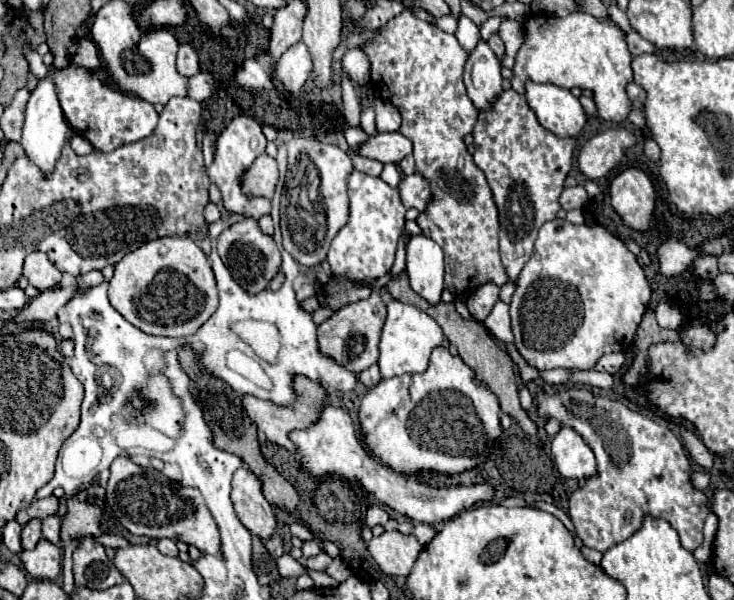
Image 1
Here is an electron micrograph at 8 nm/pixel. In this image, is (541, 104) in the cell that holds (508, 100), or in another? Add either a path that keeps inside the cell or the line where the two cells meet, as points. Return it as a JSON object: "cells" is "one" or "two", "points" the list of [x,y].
{"cells":"two","points":[[524,94],[529,107],[535,112],[539,123],[546,130],[559,137],[579,138]]}

